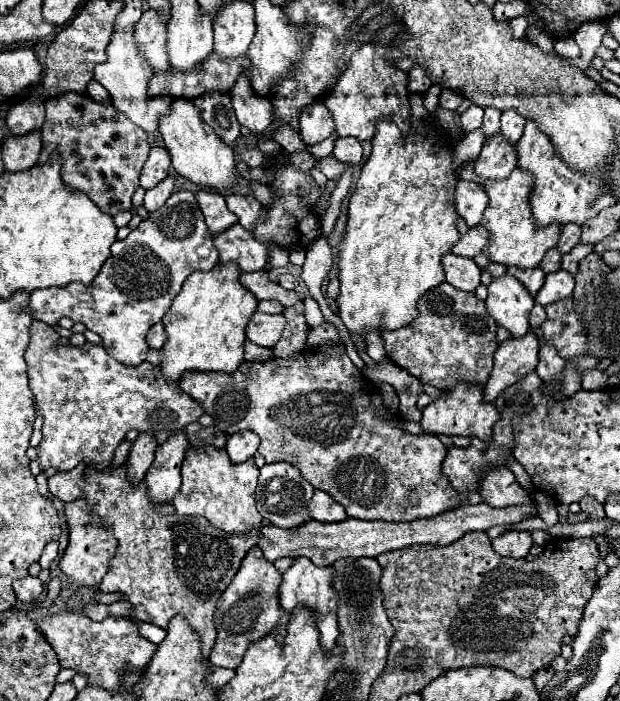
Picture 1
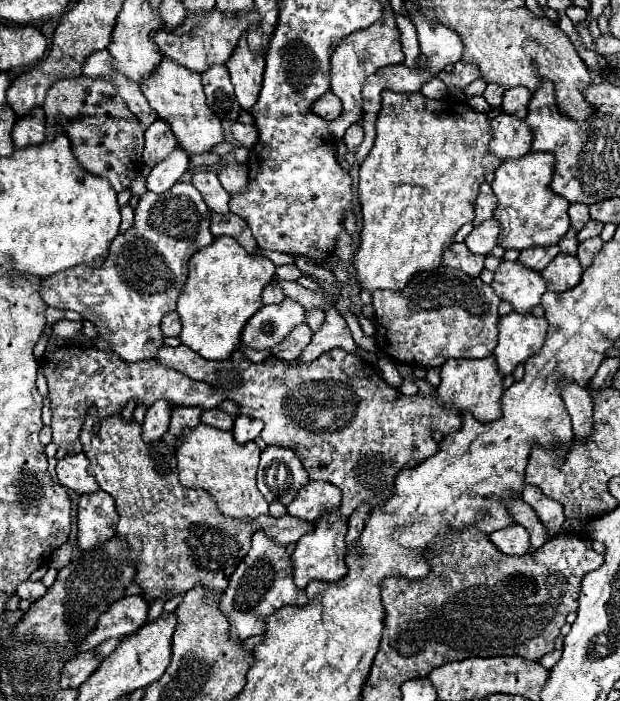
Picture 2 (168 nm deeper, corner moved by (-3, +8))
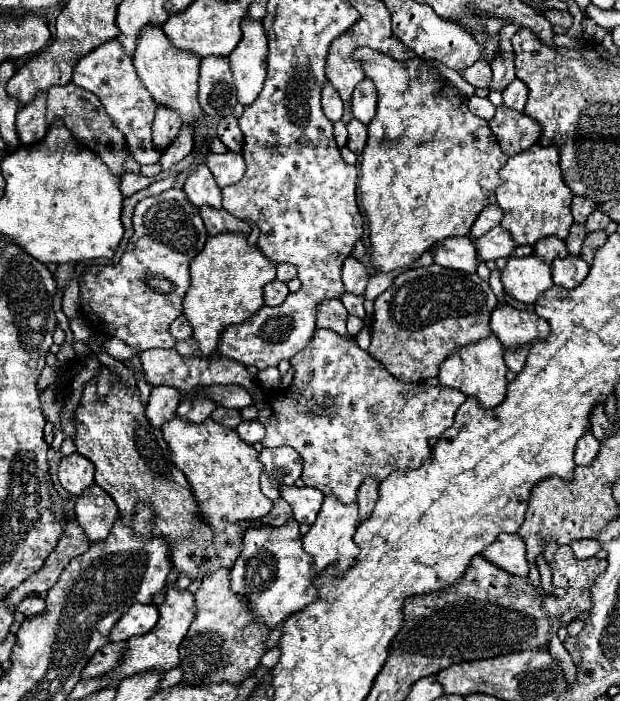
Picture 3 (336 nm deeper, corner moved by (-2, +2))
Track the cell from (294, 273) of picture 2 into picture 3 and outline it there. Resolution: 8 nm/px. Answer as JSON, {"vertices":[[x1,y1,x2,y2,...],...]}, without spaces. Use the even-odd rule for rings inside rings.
{"vertices":[[285,263,277,265,277,279,279,279,279,281,287,283,287,281,291,281,291,279,295,279,295,277,297,277,297,271,295,271,293,265,285,265]]}

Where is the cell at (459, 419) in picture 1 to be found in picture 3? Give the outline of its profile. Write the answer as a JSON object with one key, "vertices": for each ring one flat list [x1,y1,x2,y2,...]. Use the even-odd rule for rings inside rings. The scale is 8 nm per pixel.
{"vertices":[[495,335,481,339,479,343,467,345,441,363,439,383,443,387,455,387,467,397,475,397,483,409,493,409,505,399,505,391,507,391,507,379,505,379,507,367,503,361,503,353,505,349]]}

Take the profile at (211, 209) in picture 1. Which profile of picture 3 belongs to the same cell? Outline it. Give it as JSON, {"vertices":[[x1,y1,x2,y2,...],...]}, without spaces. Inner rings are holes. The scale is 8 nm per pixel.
{"vertices":[[203,163,195,165,195,169,187,177,183,189,195,207,209,205,209,207,221,209,221,189,217,187,211,171]]}

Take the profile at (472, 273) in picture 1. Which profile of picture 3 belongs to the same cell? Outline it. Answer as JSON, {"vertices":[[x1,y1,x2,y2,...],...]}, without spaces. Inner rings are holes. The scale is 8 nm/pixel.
{"vertices":[[469,237,445,239,437,247,433,261,447,269,457,269,457,271,465,271,465,273,477,271,477,251]]}

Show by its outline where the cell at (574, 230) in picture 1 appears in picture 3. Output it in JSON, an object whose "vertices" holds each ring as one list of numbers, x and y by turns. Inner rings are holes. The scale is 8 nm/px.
{"vertices":[[573,197,573,203,571,203,571,213,573,213,573,219,575,223,585,223,587,217,597,209,597,205,591,201,591,199,581,199,581,197]]}

